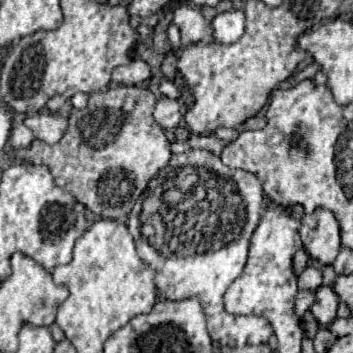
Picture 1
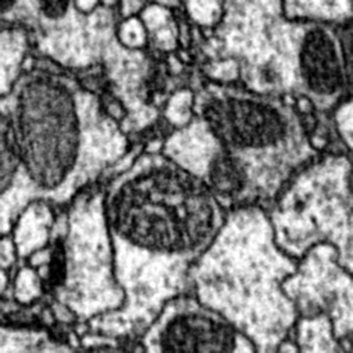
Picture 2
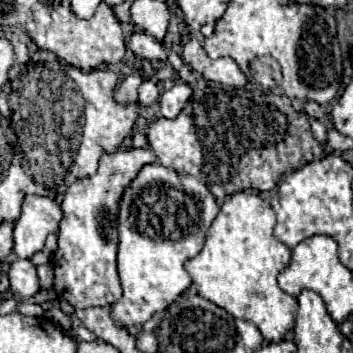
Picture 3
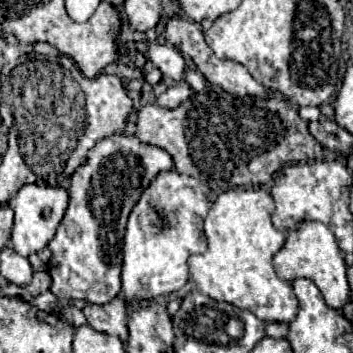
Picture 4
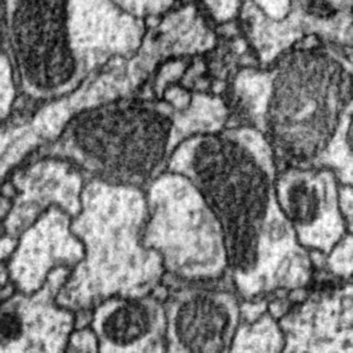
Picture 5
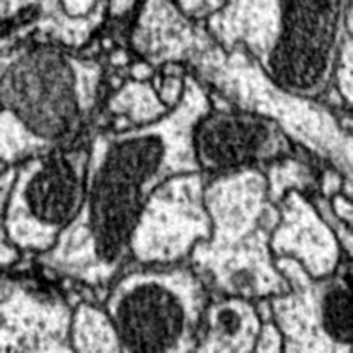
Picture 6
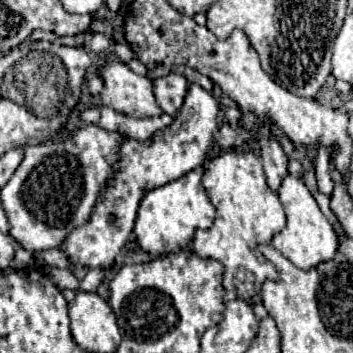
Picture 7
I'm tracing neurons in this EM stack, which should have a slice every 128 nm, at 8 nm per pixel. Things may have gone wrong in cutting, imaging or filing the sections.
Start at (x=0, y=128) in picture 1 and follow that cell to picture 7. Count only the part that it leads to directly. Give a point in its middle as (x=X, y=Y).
(x=350, y=58)

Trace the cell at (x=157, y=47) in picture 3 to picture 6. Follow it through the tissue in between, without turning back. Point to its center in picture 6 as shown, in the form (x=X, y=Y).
(x=124, y=167)

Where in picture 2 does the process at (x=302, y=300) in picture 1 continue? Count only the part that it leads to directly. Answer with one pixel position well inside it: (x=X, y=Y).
(x=63, y=314)

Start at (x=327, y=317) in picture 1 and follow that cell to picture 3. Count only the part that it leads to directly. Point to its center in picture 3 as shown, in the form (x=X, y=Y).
(x=24, y=281)

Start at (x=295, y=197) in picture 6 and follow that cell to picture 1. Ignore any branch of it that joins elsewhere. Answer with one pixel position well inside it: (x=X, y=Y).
(x=29, y=296)

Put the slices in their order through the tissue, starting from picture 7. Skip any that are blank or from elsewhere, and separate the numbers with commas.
7, 6, 5, 4, 3, 2, 1

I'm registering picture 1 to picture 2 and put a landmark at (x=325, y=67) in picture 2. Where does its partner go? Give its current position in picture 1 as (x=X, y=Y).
(x=27, y=67)

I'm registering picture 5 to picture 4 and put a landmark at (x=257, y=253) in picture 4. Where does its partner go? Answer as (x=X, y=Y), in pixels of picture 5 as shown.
(x=95, y=253)

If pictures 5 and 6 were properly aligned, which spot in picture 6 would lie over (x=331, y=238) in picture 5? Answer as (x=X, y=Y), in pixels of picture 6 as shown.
(x=21, y=238)

